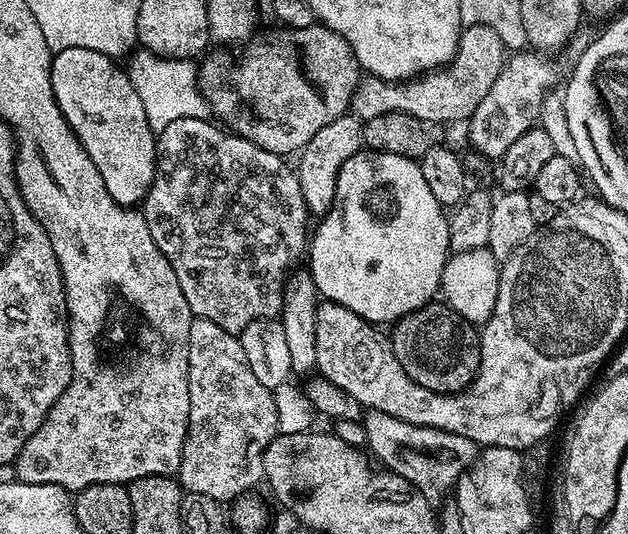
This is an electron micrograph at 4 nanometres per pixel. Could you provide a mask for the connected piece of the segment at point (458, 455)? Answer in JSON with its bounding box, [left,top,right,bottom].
[362,410,478,501]

